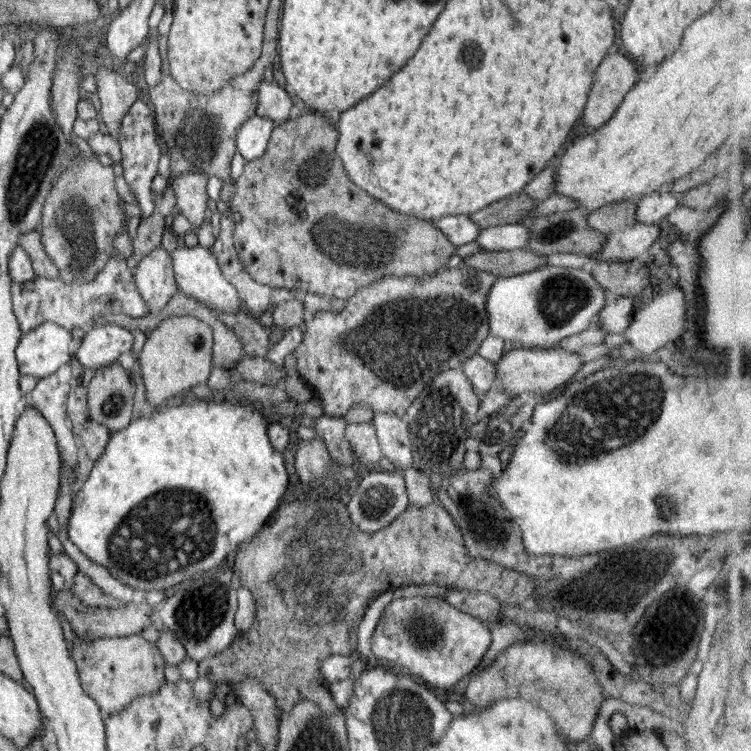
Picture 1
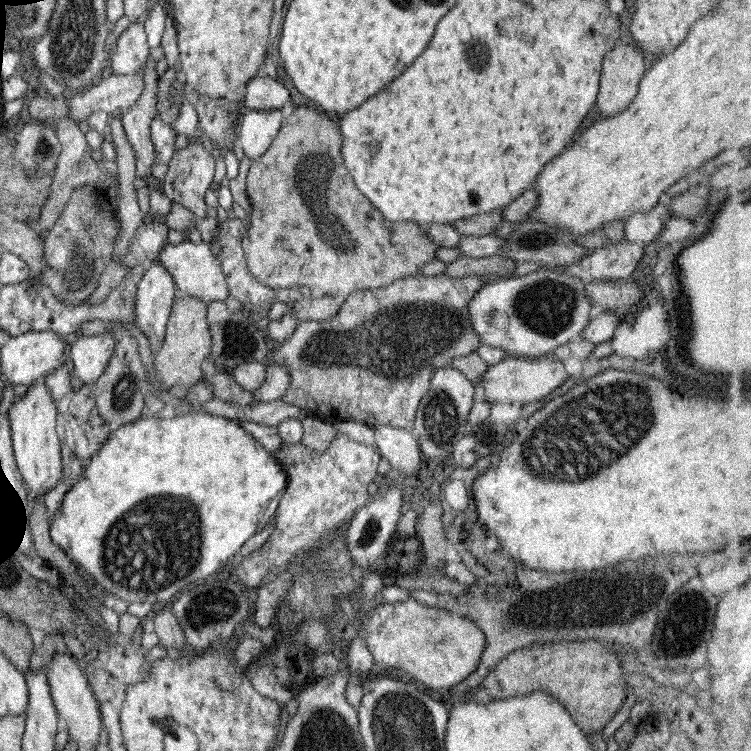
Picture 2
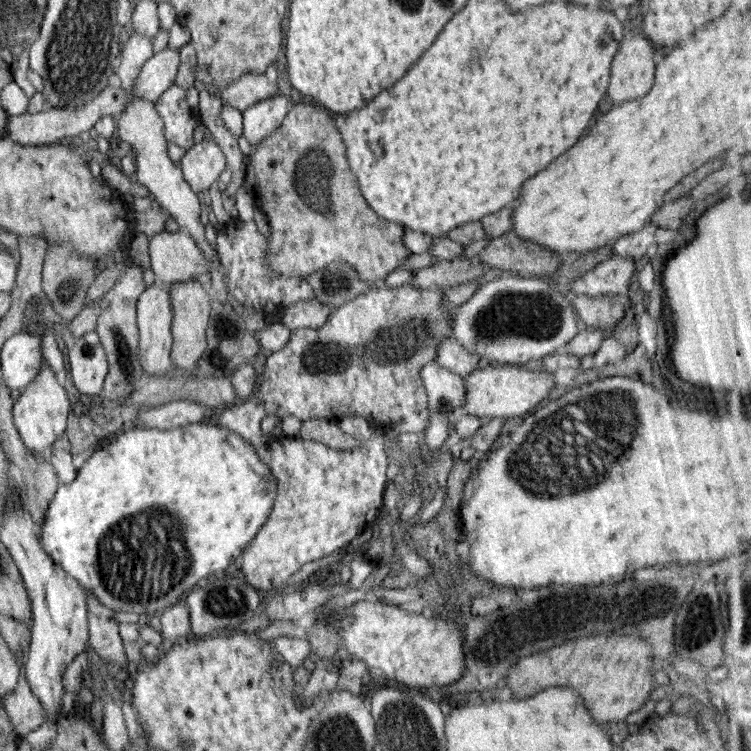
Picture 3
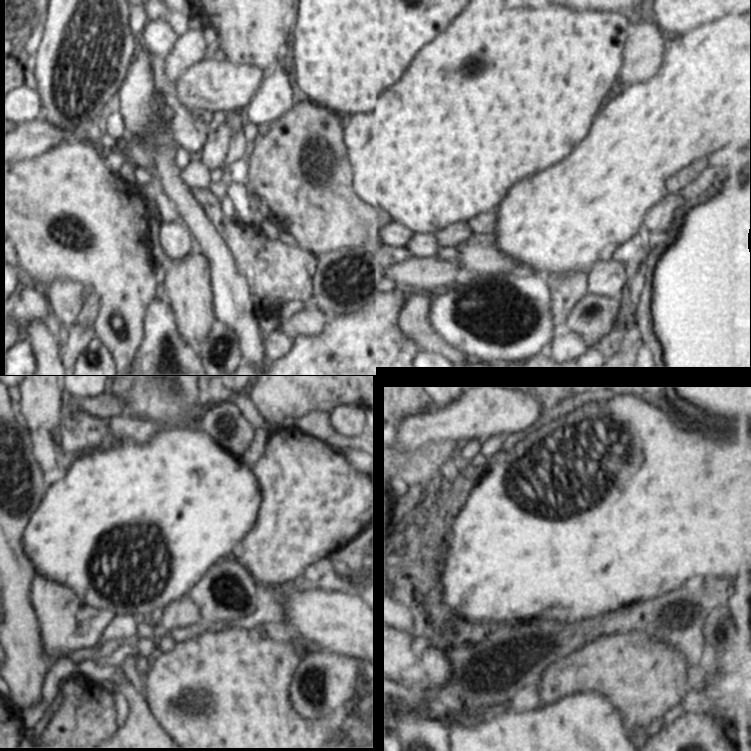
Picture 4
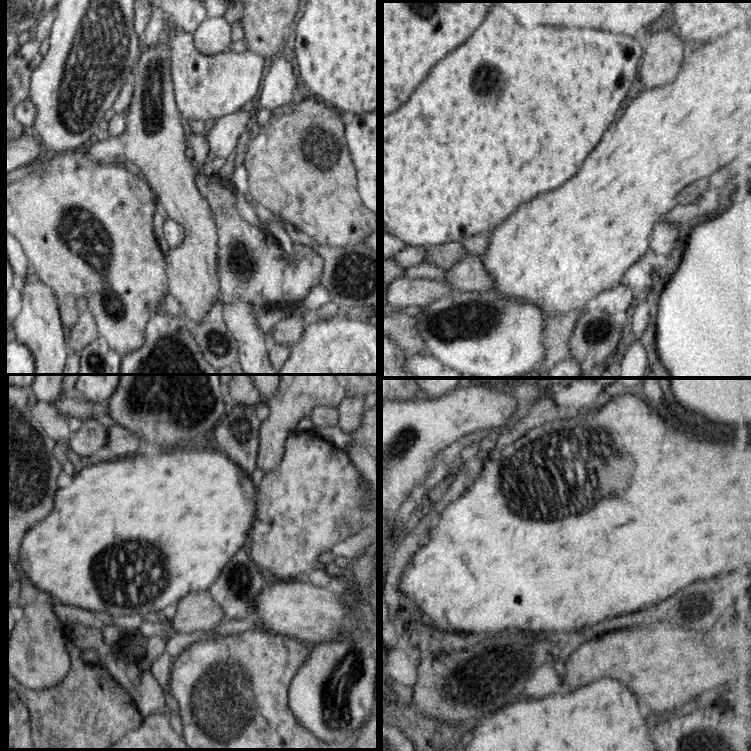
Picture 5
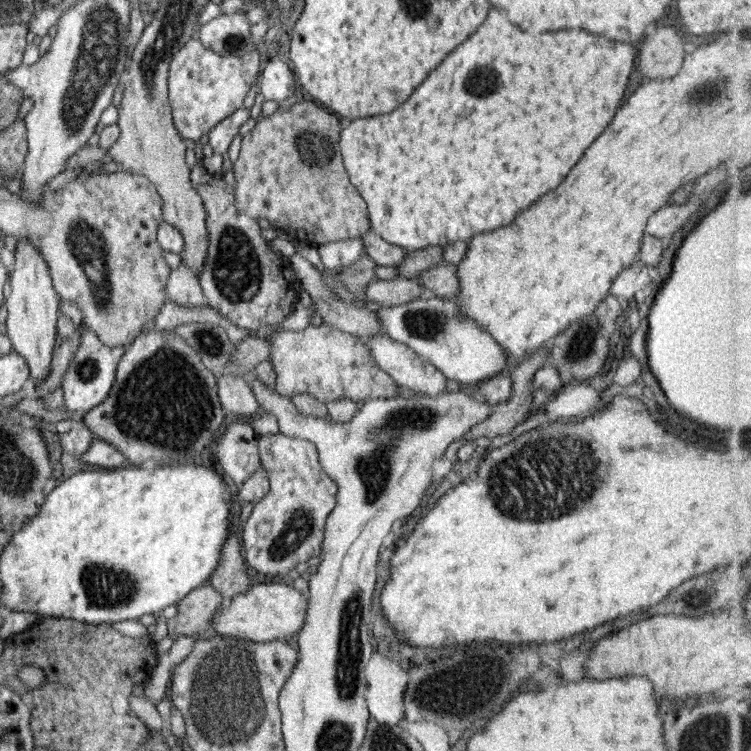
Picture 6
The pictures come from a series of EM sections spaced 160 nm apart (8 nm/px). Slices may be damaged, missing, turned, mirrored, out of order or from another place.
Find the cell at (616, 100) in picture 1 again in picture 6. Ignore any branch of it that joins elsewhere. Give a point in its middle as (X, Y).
(662, 55)

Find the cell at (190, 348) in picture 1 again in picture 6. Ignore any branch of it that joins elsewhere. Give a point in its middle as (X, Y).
(148, 144)

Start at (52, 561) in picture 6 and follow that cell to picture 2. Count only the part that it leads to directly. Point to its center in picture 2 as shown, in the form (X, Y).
(226, 487)

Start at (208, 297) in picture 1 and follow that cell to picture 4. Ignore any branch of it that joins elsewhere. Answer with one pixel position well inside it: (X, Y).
(177, 242)

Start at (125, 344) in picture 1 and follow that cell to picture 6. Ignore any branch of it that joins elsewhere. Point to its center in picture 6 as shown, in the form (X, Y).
(91, 374)

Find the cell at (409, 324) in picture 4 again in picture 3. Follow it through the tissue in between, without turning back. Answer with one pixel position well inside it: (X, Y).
(451, 355)

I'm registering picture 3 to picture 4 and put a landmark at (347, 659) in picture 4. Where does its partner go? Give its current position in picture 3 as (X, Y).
(350, 662)

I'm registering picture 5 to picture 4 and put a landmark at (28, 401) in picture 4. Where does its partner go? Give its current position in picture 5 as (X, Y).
(39, 401)

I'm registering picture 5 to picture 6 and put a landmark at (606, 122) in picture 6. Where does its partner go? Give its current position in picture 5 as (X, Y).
(614, 124)

